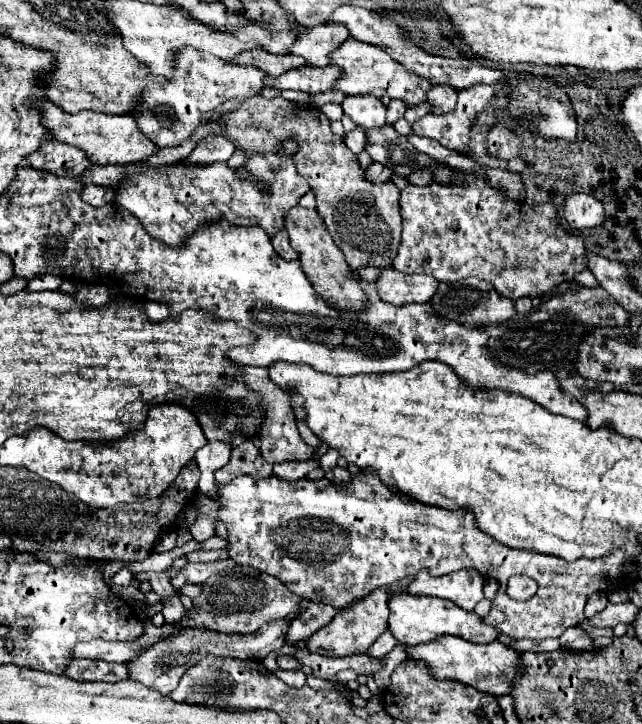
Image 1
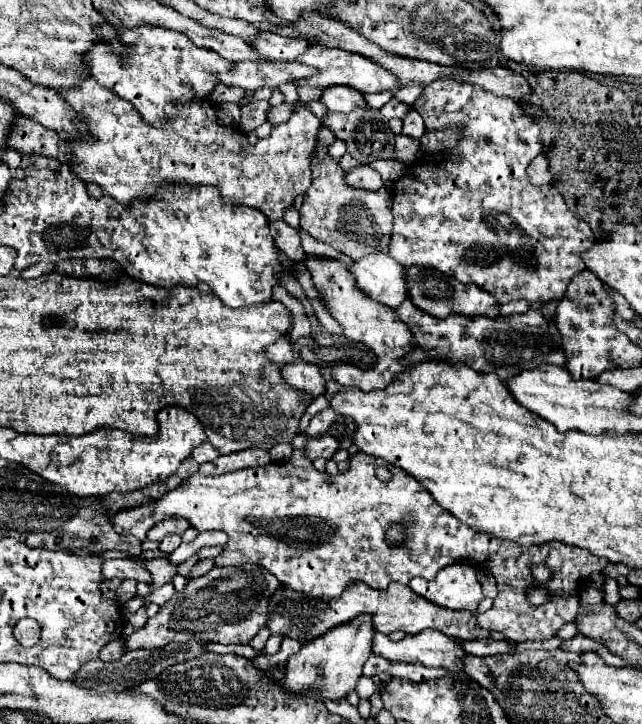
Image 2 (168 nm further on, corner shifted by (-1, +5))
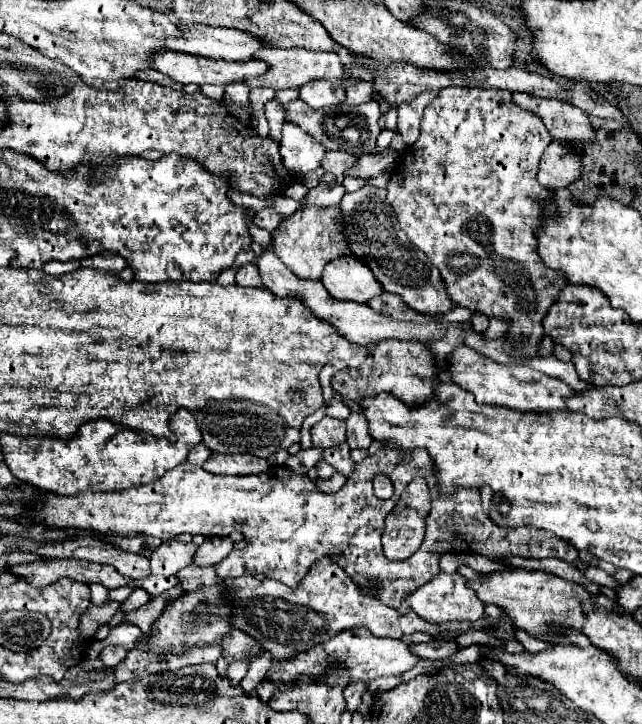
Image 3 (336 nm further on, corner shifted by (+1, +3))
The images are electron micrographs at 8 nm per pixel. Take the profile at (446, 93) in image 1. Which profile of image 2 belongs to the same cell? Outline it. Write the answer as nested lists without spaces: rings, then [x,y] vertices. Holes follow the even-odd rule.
[[[439,79],[431,85],[427,85],[421,93],[421,97],[413,103],[413,109],[417,109],[417,113],[421,113],[423,121],[425,121],[425,129],[427,131],[445,131],[445,129],[457,129],[461,133],[461,139],[457,141],[457,145],[443,149],[437,155],[429,155],[419,159],[417,163],[409,165],[405,169],[405,175],[399,177],[393,185],[393,229],[391,229],[391,247],[389,253],[393,259],[397,259],[401,265],[411,267],[411,265],[431,265],[437,271],[457,277],[461,283],[477,283],[479,287],[485,287],[485,291],[493,293],[493,297],[497,299],[499,305],[509,303],[513,299],[525,299],[527,303],[549,303],[555,299],[561,299],[565,295],[565,289],[569,285],[569,281],[573,279],[573,275],[581,273],[585,269],[585,263],[581,259],[581,253],[589,247],[593,247],[595,243],[595,235],[591,231],[591,227],[585,221],[575,219],[575,215],[569,211],[569,207],[565,205],[561,193],[553,187],[553,185],[531,185],[529,177],[527,177],[527,167],[531,163],[531,159],[535,159],[541,153],[541,127],[535,123],[535,119],[531,115],[527,115],[521,105],[515,99],[509,97],[497,97],[477,85],[469,85],[469,83],[457,83],[455,79]]]

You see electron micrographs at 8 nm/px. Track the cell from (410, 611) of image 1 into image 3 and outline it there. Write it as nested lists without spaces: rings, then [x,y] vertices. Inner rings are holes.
[[[319,561],[311,573],[301,581],[299,589],[291,589],[275,579],[255,579],[251,575],[243,575],[237,579],[221,579],[215,575],[213,567],[195,567],[189,565],[177,573],[181,587],[185,591],[193,591],[201,585],[215,585],[219,581],[227,583],[227,589],[233,599],[233,625],[243,633],[255,637],[263,649],[271,651],[275,661],[289,661],[311,649],[317,643],[323,643],[337,633],[351,627],[367,627],[375,637],[403,637],[409,633],[427,633],[431,637],[439,637],[441,633],[467,633],[475,631],[477,625],[473,621],[447,621],[447,623],[429,623],[413,609],[407,609],[405,615],[383,605],[375,597],[365,597],[361,589],[351,581],[339,565],[333,561]]]

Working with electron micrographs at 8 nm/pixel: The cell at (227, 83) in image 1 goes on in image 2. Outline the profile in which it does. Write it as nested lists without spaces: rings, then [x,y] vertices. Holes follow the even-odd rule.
[[[117,25],[117,41],[125,45],[125,53],[115,53],[109,45],[97,43],[85,53],[85,63],[89,67],[91,77],[101,85],[119,95],[121,99],[129,101],[143,121],[147,121],[153,127],[165,125],[165,105],[175,103],[183,97],[189,99],[203,99],[209,97],[213,87],[219,83],[217,73],[229,71],[233,63],[225,61],[217,53],[205,47],[197,47],[187,39],[183,33],[155,27],[155,25],[135,25],[125,27]]]

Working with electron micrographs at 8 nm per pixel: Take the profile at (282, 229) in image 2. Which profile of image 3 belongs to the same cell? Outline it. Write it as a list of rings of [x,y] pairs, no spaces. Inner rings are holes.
[[[267,207],[263,211],[257,211],[257,215],[255,215],[255,225],[259,225],[261,229],[265,229],[269,233],[277,231],[279,223],[281,223],[281,215],[277,215],[271,207]]]

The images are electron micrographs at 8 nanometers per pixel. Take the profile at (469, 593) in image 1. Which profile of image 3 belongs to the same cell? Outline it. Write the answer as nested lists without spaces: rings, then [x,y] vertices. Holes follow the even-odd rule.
[[[439,573],[429,583],[425,583],[423,587],[419,587],[417,591],[413,591],[405,597],[401,611],[405,611],[407,607],[411,607],[419,617],[423,617],[431,623],[463,621],[463,619],[477,621],[477,619],[481,619],[481,615],[485,611],[485,603],[479,601],[477,593],[471,587],[467,587],[467,579],[459,573]]]

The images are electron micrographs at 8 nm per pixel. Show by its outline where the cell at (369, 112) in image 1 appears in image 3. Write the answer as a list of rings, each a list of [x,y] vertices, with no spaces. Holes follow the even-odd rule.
[[[311,81],[299,89],[299,97],[313,109],[331,109],[343,105],[345,89],[327,81]]]

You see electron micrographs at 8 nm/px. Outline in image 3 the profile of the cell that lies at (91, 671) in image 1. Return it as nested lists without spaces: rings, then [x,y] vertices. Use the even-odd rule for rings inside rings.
[[[105,647],[99,655],[99,659],[107,665],[107,667],[115,667],[119,665],[127,655],[127,649],[125,647]]]

